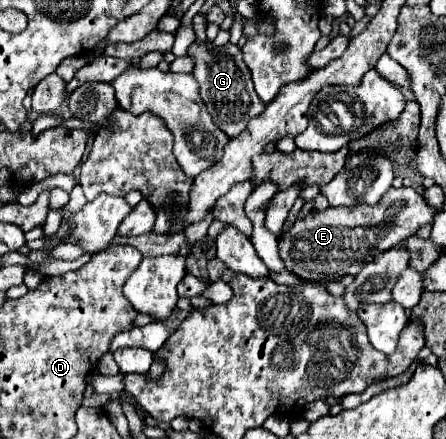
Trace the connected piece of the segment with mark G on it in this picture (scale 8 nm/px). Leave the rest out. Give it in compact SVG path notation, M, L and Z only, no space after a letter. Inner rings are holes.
M205 38L203 42L193 40L193 44L187 48L187 56L195 62L193 76L199 82L199 94L203 96L207 112L229 138L239 136L239 132L243 132L247 126L247 120L251 120L251 116L259 116L259 112L265 108L253 88L251 72L243 62L241 48L231 42L215 48L213 40Z

